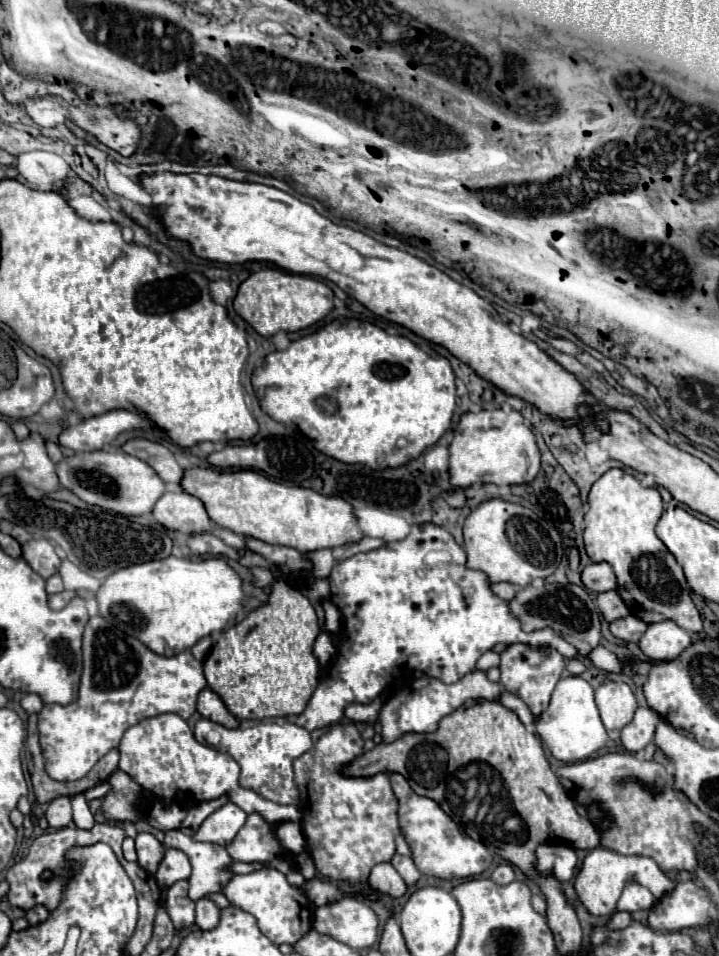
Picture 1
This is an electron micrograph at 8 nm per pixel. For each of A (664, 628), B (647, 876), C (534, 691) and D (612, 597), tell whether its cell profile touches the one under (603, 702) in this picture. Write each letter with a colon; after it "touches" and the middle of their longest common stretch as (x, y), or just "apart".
A: apart
B: apart
C: apart
D: apart

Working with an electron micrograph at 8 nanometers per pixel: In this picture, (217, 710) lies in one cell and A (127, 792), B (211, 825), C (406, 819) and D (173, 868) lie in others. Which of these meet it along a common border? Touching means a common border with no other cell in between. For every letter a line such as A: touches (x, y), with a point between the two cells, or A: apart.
A: apart
B: apart
C: apart
D: apart

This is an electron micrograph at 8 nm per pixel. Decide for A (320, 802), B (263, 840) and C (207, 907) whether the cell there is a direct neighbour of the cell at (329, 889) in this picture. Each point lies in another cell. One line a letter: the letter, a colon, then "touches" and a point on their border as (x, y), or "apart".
A: touches (327, 879)
B: apart
C: apart

